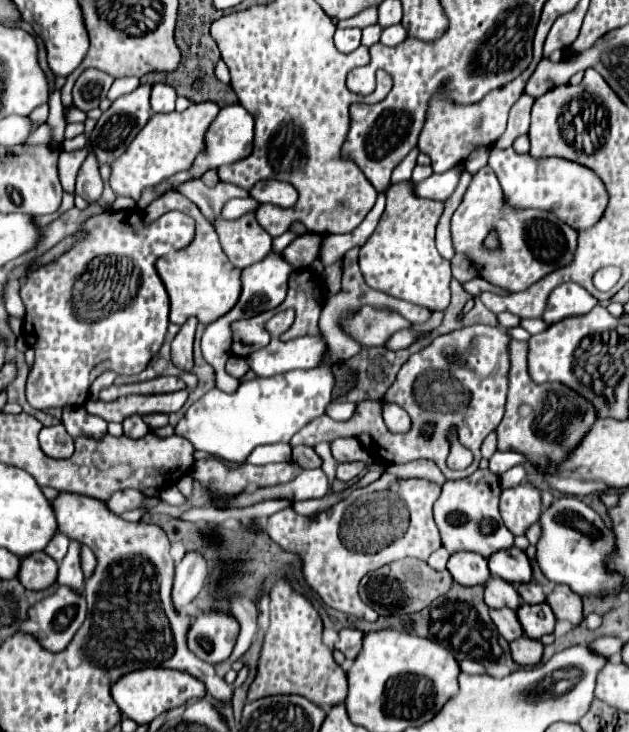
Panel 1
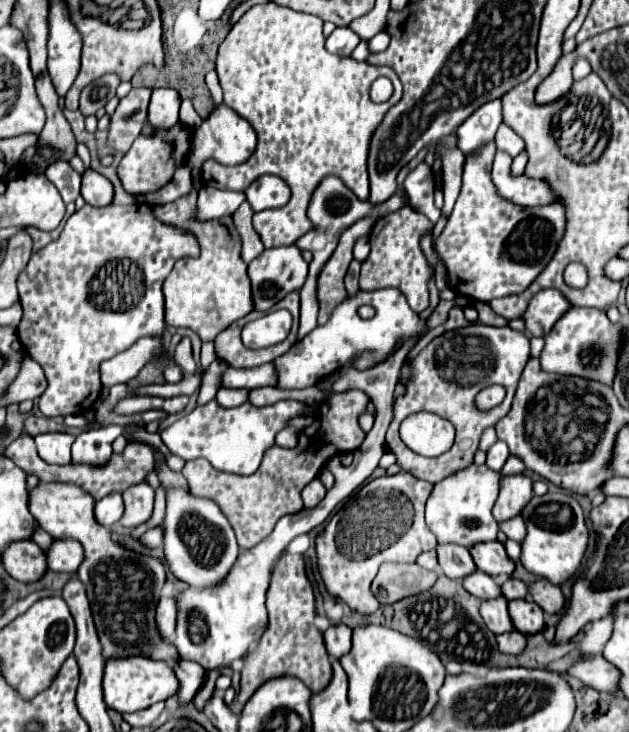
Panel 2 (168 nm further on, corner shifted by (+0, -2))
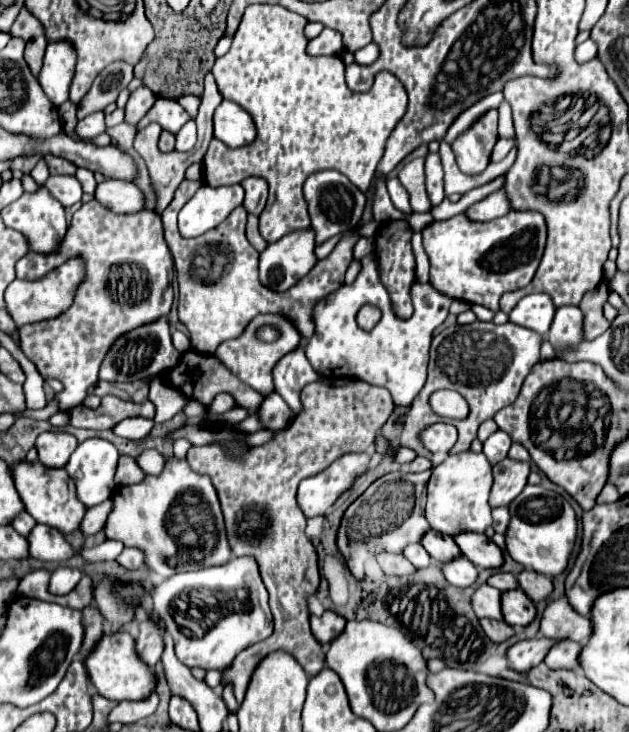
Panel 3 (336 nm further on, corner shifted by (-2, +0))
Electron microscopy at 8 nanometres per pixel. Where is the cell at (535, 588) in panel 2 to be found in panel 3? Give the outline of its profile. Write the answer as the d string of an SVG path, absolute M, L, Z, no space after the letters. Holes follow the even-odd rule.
M525 569L519 573L517 581L519 581L519 587L527 593L527 597L533 599L535 603L547 599L553 593L553 581L541 573Z

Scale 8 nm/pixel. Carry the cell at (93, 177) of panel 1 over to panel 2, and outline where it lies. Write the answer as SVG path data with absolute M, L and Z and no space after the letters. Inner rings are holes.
M87 169L83 175L83 185L81 185L81 195L83 199L93 205L93 207L105 207L113 201L113 185L107 177L101 173Z

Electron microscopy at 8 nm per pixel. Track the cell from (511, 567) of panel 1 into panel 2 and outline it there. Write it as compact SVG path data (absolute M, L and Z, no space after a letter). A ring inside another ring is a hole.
M475 543L469 553L473 555L475 567L491 577L509 577L515 571L515 563L505 553L503 543Z

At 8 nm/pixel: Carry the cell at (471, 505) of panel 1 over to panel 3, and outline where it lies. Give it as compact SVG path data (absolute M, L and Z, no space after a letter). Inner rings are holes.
M467 451L459 455L449 455L441 465L433 469L433 475L427 487L425 517L431 529L451 535L451 537L463 531L485 533L493 525L491 507L487 503L491 485L493 485L491 463L483 457L483 453Z

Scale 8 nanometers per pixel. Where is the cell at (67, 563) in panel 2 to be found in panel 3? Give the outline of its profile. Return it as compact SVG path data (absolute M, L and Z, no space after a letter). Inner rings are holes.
M37 525L35 533L27 537L29 555L39 561L69 561L75 555L73 545L65 539L63 533L49 525Z

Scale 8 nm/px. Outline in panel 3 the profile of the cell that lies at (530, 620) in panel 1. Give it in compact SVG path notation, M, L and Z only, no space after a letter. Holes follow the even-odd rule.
M521 589L503 593L503 619L509 625L527 627L535 619L535 615L537 615L535 603Z

